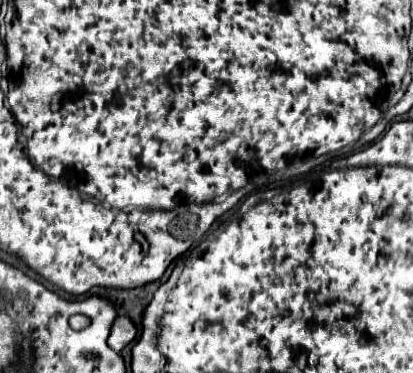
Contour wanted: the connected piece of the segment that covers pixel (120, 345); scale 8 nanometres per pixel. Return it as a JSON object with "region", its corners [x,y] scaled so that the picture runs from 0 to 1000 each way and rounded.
{"region":[[[288,847],[278,863],[274,863],[274,879],[269,879],[269,901],[259,906],[259,922],[269,922],[274,938],[293,944],[322,906],[327,906],[332,885],[322,874],[322,863],[308,853],[308,847]]]}

